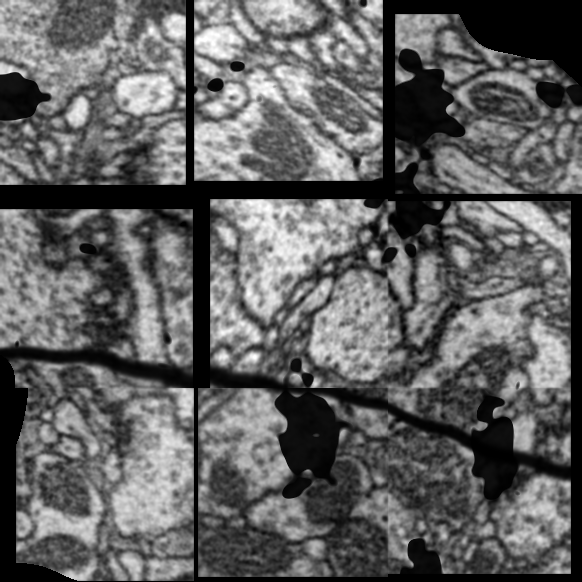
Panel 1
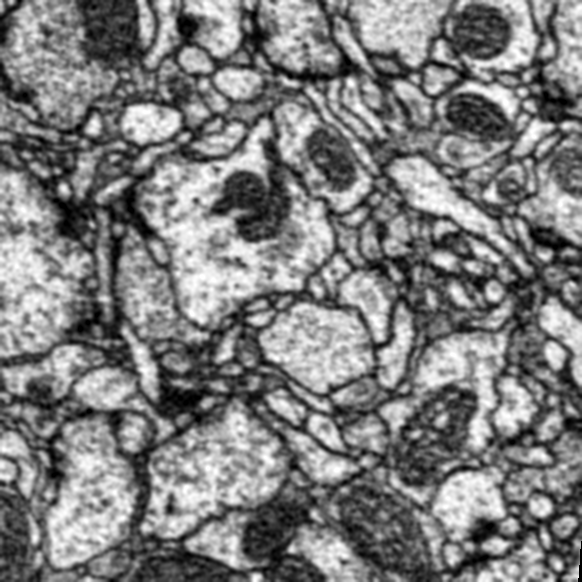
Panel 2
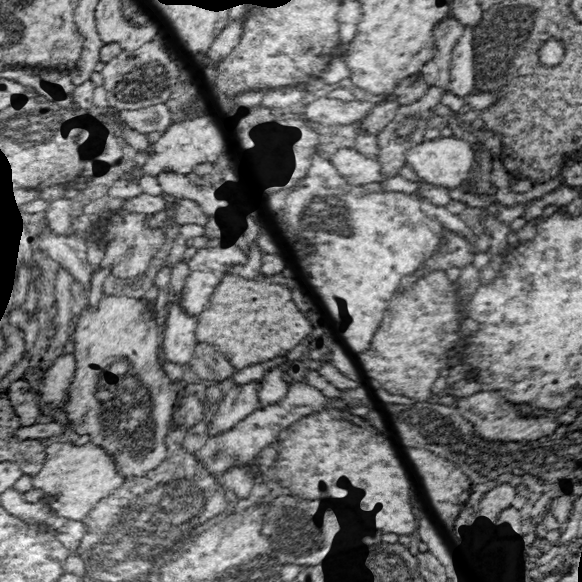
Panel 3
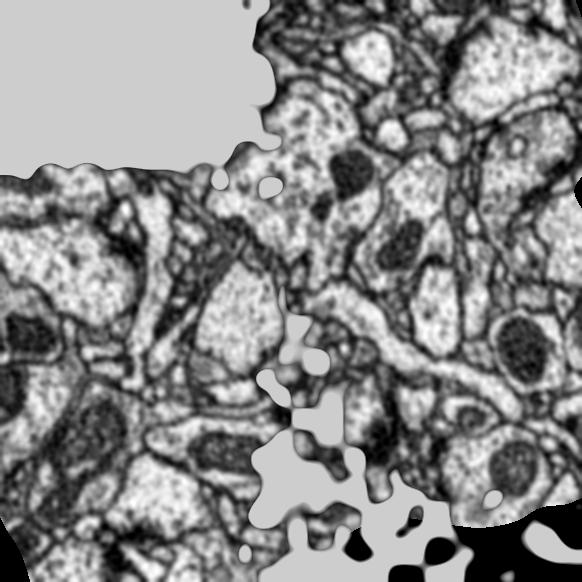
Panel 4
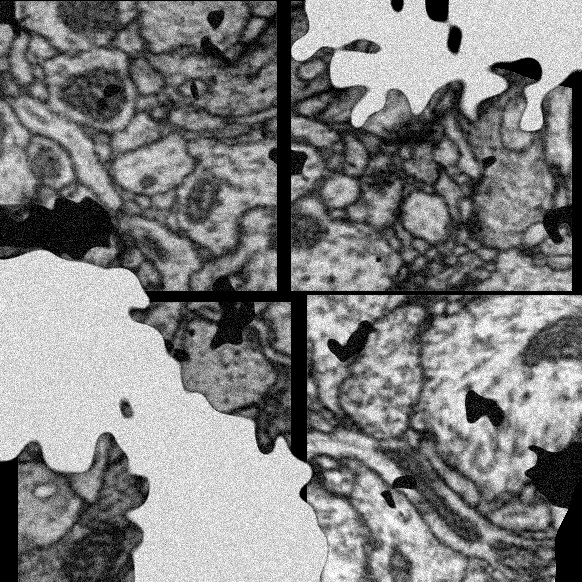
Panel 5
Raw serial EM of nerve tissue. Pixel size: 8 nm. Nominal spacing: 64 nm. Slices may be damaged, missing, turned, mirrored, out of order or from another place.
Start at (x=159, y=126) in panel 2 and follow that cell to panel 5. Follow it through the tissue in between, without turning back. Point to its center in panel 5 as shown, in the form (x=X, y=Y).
(x=428, y=219)

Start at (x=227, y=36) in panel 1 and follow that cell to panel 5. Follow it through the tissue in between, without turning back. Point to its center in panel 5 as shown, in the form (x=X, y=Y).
(x=307, y=131)

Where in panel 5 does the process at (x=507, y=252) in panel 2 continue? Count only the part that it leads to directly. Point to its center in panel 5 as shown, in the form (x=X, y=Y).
(x=160, y=168)

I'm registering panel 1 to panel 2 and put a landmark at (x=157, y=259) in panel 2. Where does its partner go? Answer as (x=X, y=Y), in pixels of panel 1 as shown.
(x=226, y=239)

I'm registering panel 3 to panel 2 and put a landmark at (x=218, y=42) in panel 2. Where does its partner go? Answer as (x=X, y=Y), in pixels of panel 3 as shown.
(x=378, y=68)

